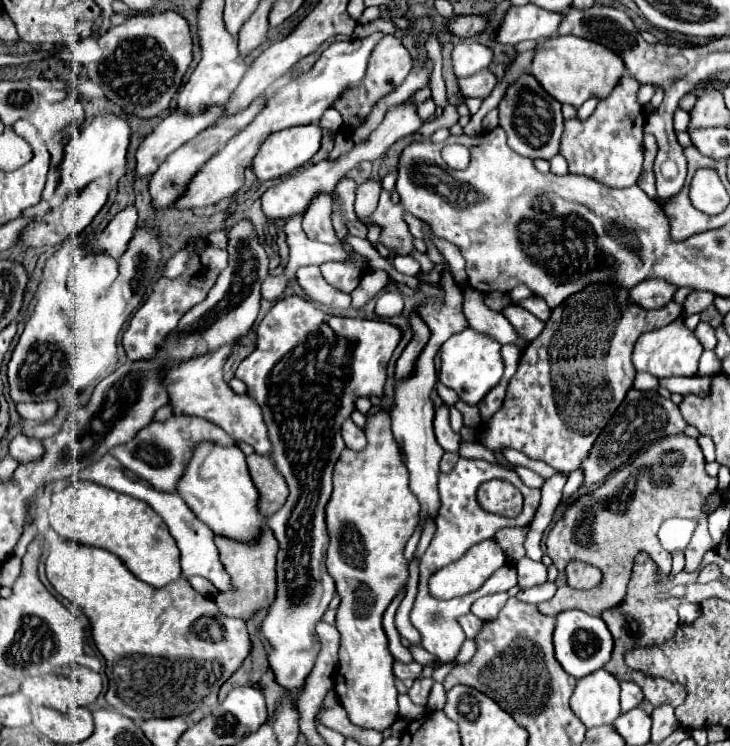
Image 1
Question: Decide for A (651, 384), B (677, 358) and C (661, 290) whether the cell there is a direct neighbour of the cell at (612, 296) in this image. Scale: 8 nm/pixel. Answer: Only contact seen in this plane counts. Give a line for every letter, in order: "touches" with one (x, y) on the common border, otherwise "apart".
A: touches (634, 379)
B: touches (643, 334)
C: touches (646, 307)

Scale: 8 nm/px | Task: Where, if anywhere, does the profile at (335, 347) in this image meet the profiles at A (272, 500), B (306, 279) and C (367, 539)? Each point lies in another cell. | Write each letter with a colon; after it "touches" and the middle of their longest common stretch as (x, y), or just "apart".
A: touches (286, 484)
B: touches (315, 303)
C: touches (326, 523)

